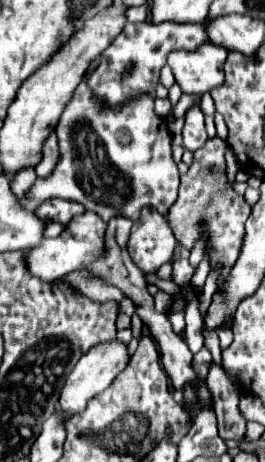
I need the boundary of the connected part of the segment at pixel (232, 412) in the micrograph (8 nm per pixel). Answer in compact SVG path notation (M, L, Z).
M218 365L210 367L210 375L206 379L208 389L212 393L214 411L218 415L218 429L220 437L240 441L246 433L246 419L238 409L238 389L226 377L224 369Z

